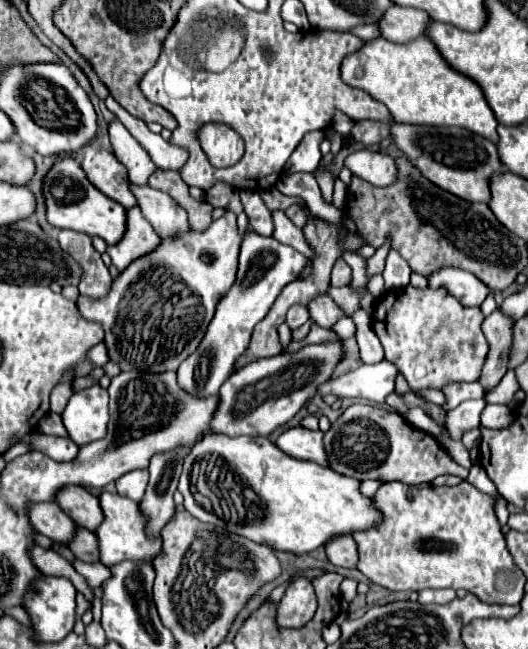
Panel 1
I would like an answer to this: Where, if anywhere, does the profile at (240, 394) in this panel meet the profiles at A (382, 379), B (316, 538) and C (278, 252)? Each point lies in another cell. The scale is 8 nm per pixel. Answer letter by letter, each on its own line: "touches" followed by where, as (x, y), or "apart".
A: touches (323, 383)
B: touches (239, 435)
C: touches (224, 381)

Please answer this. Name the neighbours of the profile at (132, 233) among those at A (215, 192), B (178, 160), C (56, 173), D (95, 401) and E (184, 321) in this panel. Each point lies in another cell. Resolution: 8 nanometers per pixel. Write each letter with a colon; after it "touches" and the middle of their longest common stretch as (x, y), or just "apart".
A: apart
B: apart
C: touches (124, 230)
D: apart
E: touches (141, 255)

